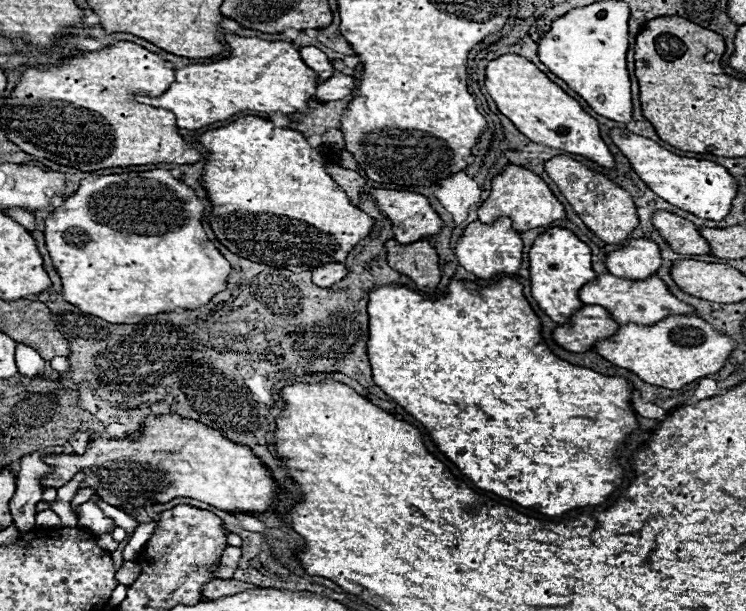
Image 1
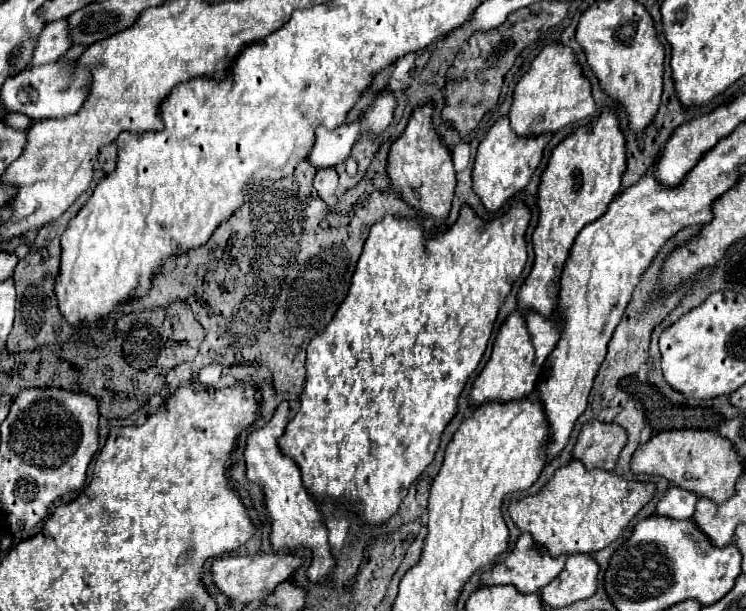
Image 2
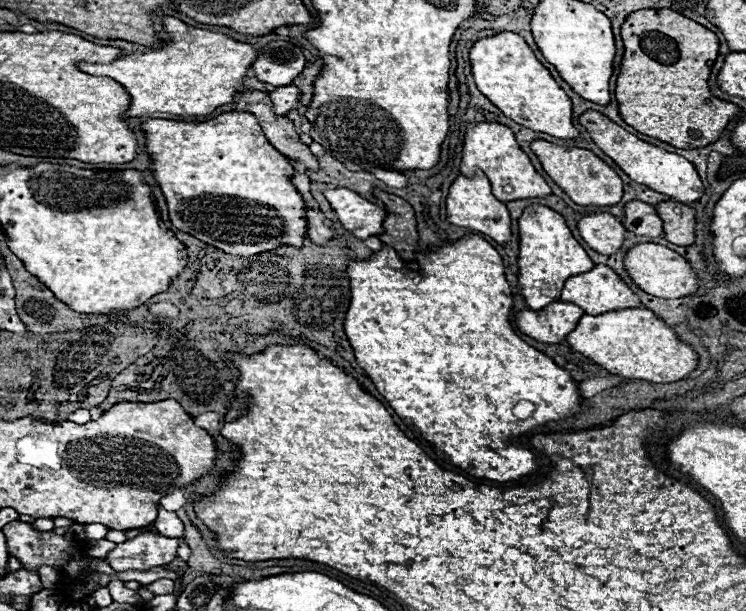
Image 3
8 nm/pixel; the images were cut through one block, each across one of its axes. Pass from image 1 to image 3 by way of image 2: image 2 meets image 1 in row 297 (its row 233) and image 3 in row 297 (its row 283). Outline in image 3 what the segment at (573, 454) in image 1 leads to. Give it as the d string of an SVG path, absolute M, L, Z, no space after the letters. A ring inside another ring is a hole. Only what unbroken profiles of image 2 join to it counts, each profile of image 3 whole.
M480 236L462 238L458 244L420 252L418 262L422 272L408 278L396 250L384 244L382 250L374 252L366 262L348 264L352 300L346 312L346 336L358 366L376 384L394 412L410 424L410 430L424 436L448 464L460 466L476 478L494 482L520 480L538 472L537 457L533 452L523 447L513 450L508 446L512 438L518 438L540 424L574 416L580 410L582 400L578 382L572 380L568 370L560 368L550 356L528 346L514 332L508 320L514 306L514 294L504 274L502 256L490 242ZM520 400L530 400L536 406L536 412L526 420L518 420L512 414Z

